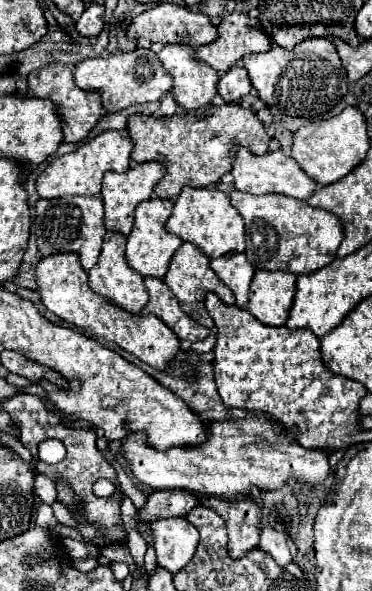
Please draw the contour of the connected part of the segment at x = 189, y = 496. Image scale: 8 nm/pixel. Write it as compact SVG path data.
M182 489L154 491L148 497L146 507L140 509L140 517L146 519L146 521L154 521L156 517L188 515L198 505L200 505L198 497L190 491L182 491Z

